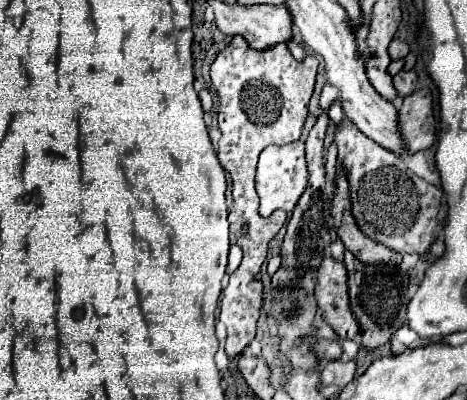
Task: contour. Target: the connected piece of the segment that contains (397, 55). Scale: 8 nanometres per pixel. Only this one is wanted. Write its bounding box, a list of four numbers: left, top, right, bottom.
[388,39,408,61]

